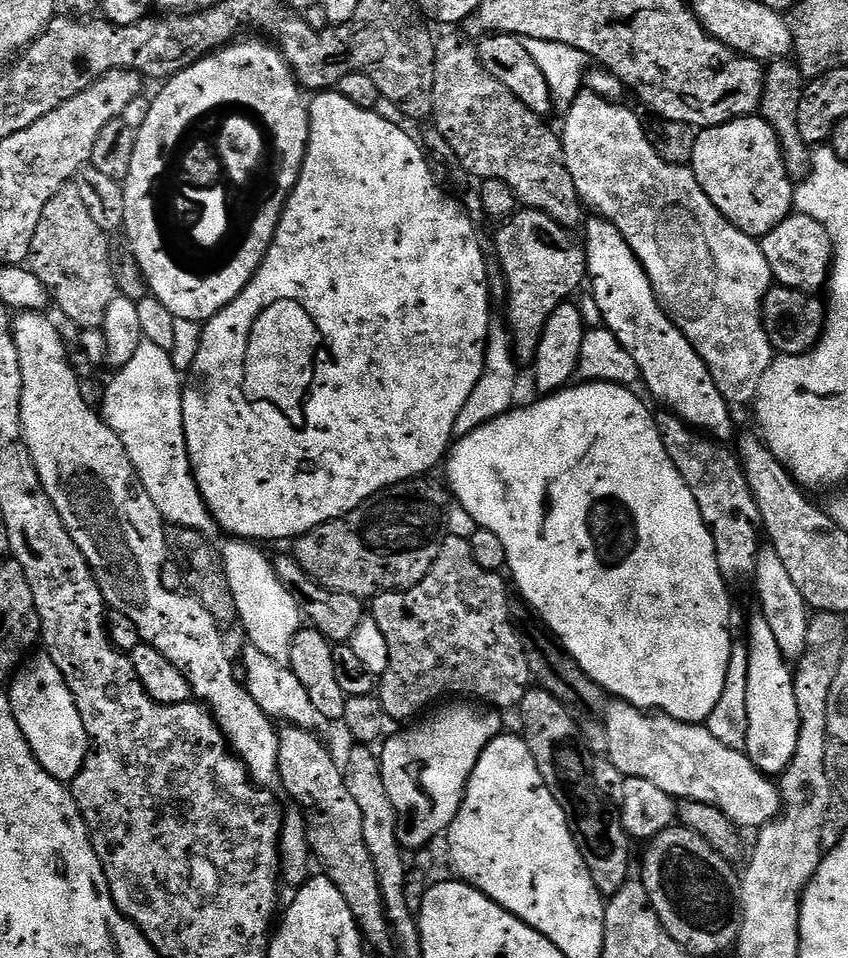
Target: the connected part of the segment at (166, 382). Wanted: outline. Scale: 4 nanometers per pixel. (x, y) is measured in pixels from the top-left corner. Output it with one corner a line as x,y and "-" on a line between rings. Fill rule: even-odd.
143,339
130,362
114,376
103,389
102,415
110,430
118,434
146,494
150,494
150,502
158,506
158,514
162,514
169,525
215,533
218,525
204,505
186,450
182,422
185,385
182,373
171,362
170,352

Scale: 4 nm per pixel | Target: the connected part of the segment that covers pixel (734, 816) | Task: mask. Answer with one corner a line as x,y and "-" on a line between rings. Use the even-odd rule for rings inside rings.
617,699
603,709
602,715
608,739
606,759
626,778
654,782
680,802
693,800
714,806
744,830
759,830
780,815
779,787
758,771
743,751
723,745
707,727
649,714

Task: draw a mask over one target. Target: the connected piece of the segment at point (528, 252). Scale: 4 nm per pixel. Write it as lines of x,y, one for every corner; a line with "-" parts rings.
521,207
512,213
507,220
499,225
496,232
496,256
500,269
504,272
504,279
508,286
506,305
508,304
508,324
511,329
510,344
514,349
517,361
535,361
538,342
550,314
559,304
565,303
580,288
580,283
585,283
588,275
588,260
584,256
584,249
579,243
572,241
568,232
563,232
561,225
544,212
535,208

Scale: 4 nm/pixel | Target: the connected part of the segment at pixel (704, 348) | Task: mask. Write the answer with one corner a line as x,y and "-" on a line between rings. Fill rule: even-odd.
581,91
582,94
573,99
572,105
563,113
564,132
559,133
560,144
564,147
564,161
566,170
576,187
577,197
585,205
593,208
595,215
601,220
609,220
613,226
622,234
622,238
630,246
630,250
638,258
638,262
643,266
644,272
650,278
650,286
656,295
656,301
660,303
664,313
672,320
676,328
687,338
696,353
702,358
702,362
710,370
713,382
718,386
718,390
725,394
736,392
739,388
744,388
748,383
759,381
760,375
772,365
774,359
774,349
772,343
768,341
768,335
764,330
764,321
760,318
760,305
764,303
766,294
774,286
770,262
762,254
759,243
753,237
747,236
740,228
736,228
725,218
714,206
712,196
706,191
705,185
696,181
696,176
691,172
691,167
670,165
662,160
655,152
654,146
649,140
649,133
640,125
640,120
628,108
619,108
619,103
605,100
603,96
598,96
594,92

